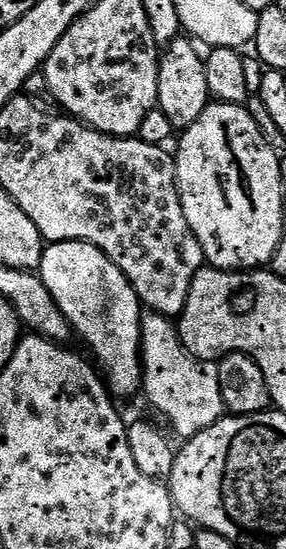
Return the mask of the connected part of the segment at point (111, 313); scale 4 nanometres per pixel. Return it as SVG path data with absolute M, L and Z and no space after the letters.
M67 241L49 243L39 268L46 289L65 314L70 328L93 350L92 358L103 372L104 382L114 396L133 395L142 390L141 317L143 308L127 277L95 245Z

